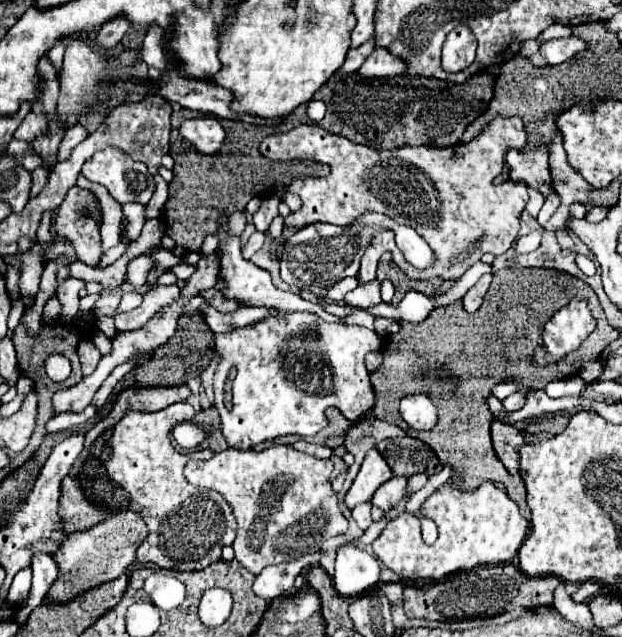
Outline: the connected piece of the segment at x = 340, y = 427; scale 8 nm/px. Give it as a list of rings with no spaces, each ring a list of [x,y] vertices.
[[[331,409],[329,411],[329,419],[331,419],[331,427],[327,427],[327,429],[323,429],[317,437],[311,437],[309,441],[311,443],[325,443],[325,439],[329,439],[331,435],[347,435],[347,431],[349,429],[353,429],[353,423],[351,421],[347,421],[347,419],[343,419],[343,413],[341,411],[335,411],[335,409]]]

